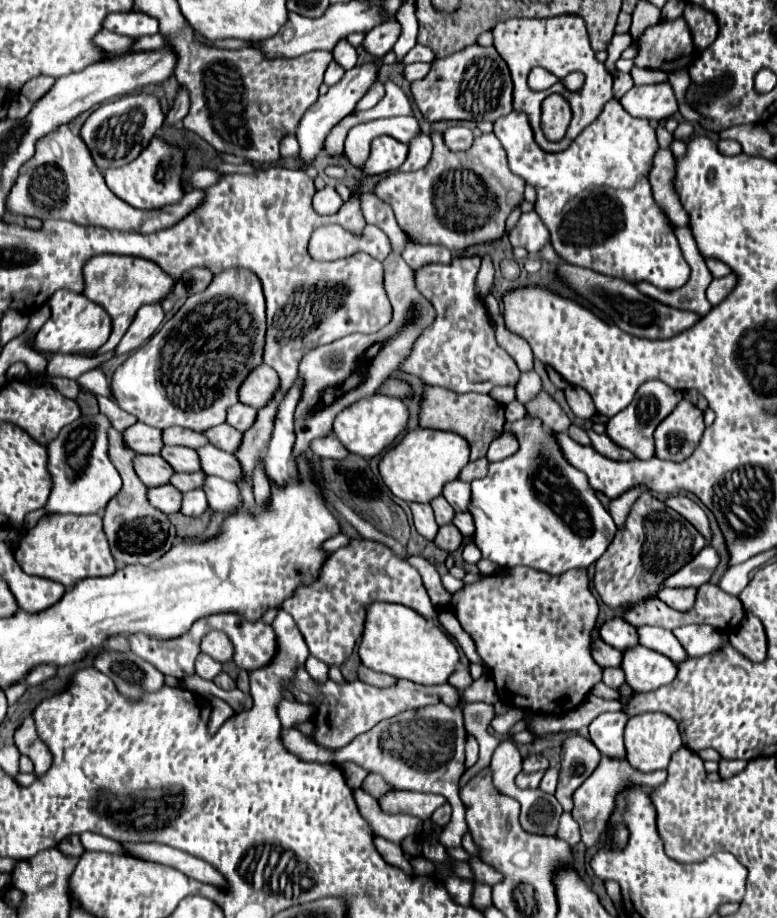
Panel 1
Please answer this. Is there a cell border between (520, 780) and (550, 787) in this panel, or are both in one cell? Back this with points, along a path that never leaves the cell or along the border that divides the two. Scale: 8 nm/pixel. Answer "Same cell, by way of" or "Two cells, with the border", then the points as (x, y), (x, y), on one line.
Two cells, with the border (539, 789), (539, 785), (542, 781), (542, 778), (544, 777), (545, 771)

